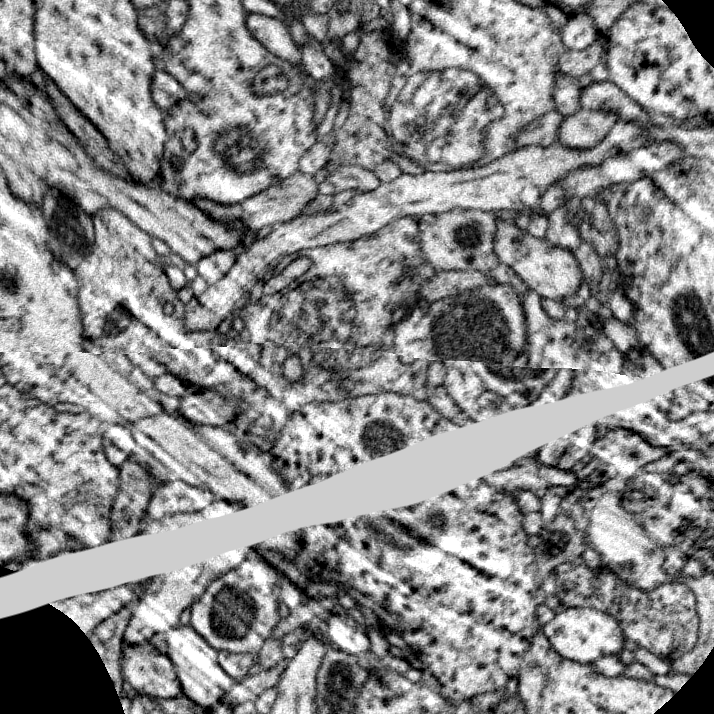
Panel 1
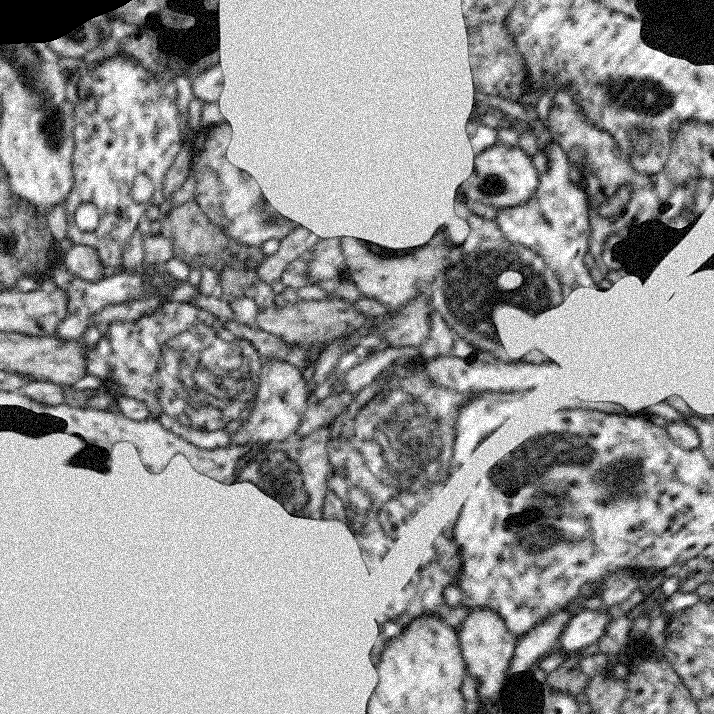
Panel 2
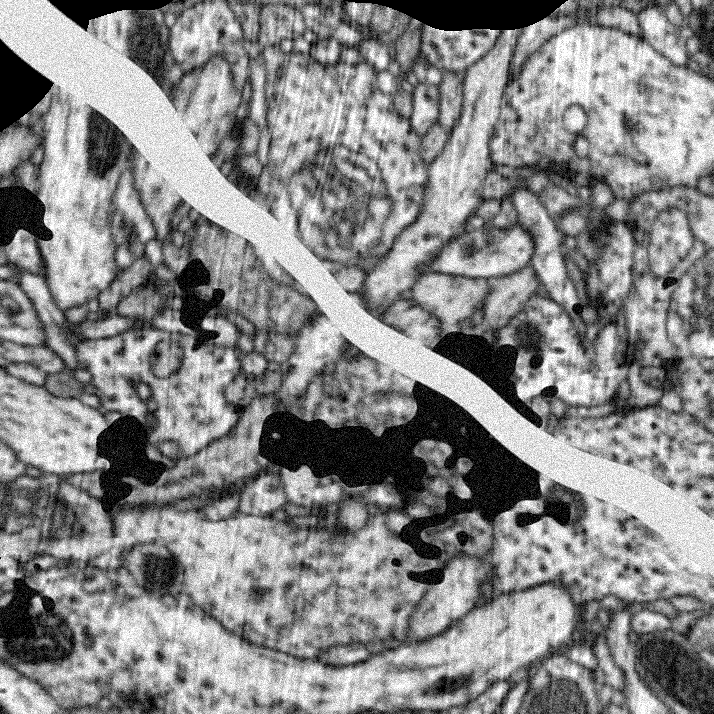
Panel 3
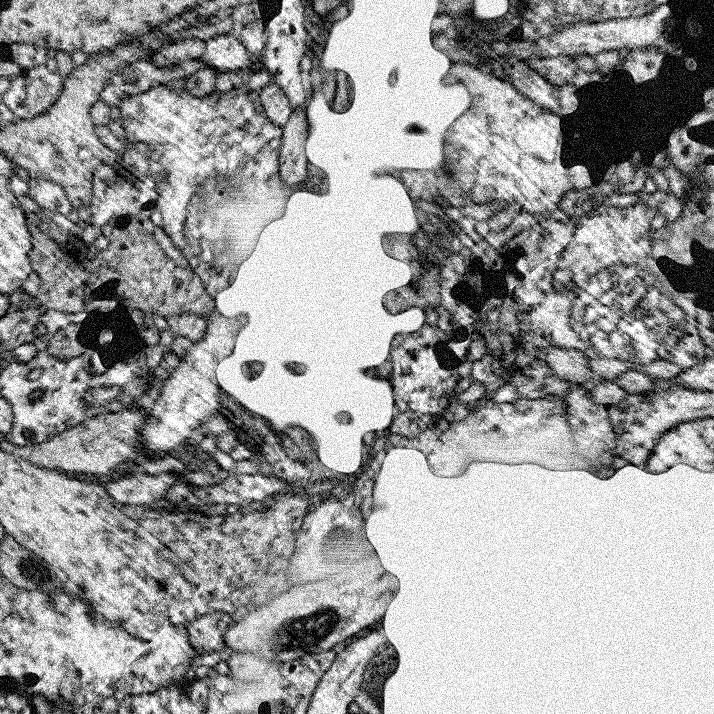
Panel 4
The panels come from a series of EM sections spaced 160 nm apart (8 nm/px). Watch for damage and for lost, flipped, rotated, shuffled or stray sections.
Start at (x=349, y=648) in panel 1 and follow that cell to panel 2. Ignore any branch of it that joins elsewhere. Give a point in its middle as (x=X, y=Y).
(x=587, y=628)

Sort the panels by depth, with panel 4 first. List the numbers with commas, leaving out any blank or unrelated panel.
4, 3, 1, 2

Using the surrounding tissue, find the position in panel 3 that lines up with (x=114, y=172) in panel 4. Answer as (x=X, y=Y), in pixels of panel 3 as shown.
(x=246, y=121)

